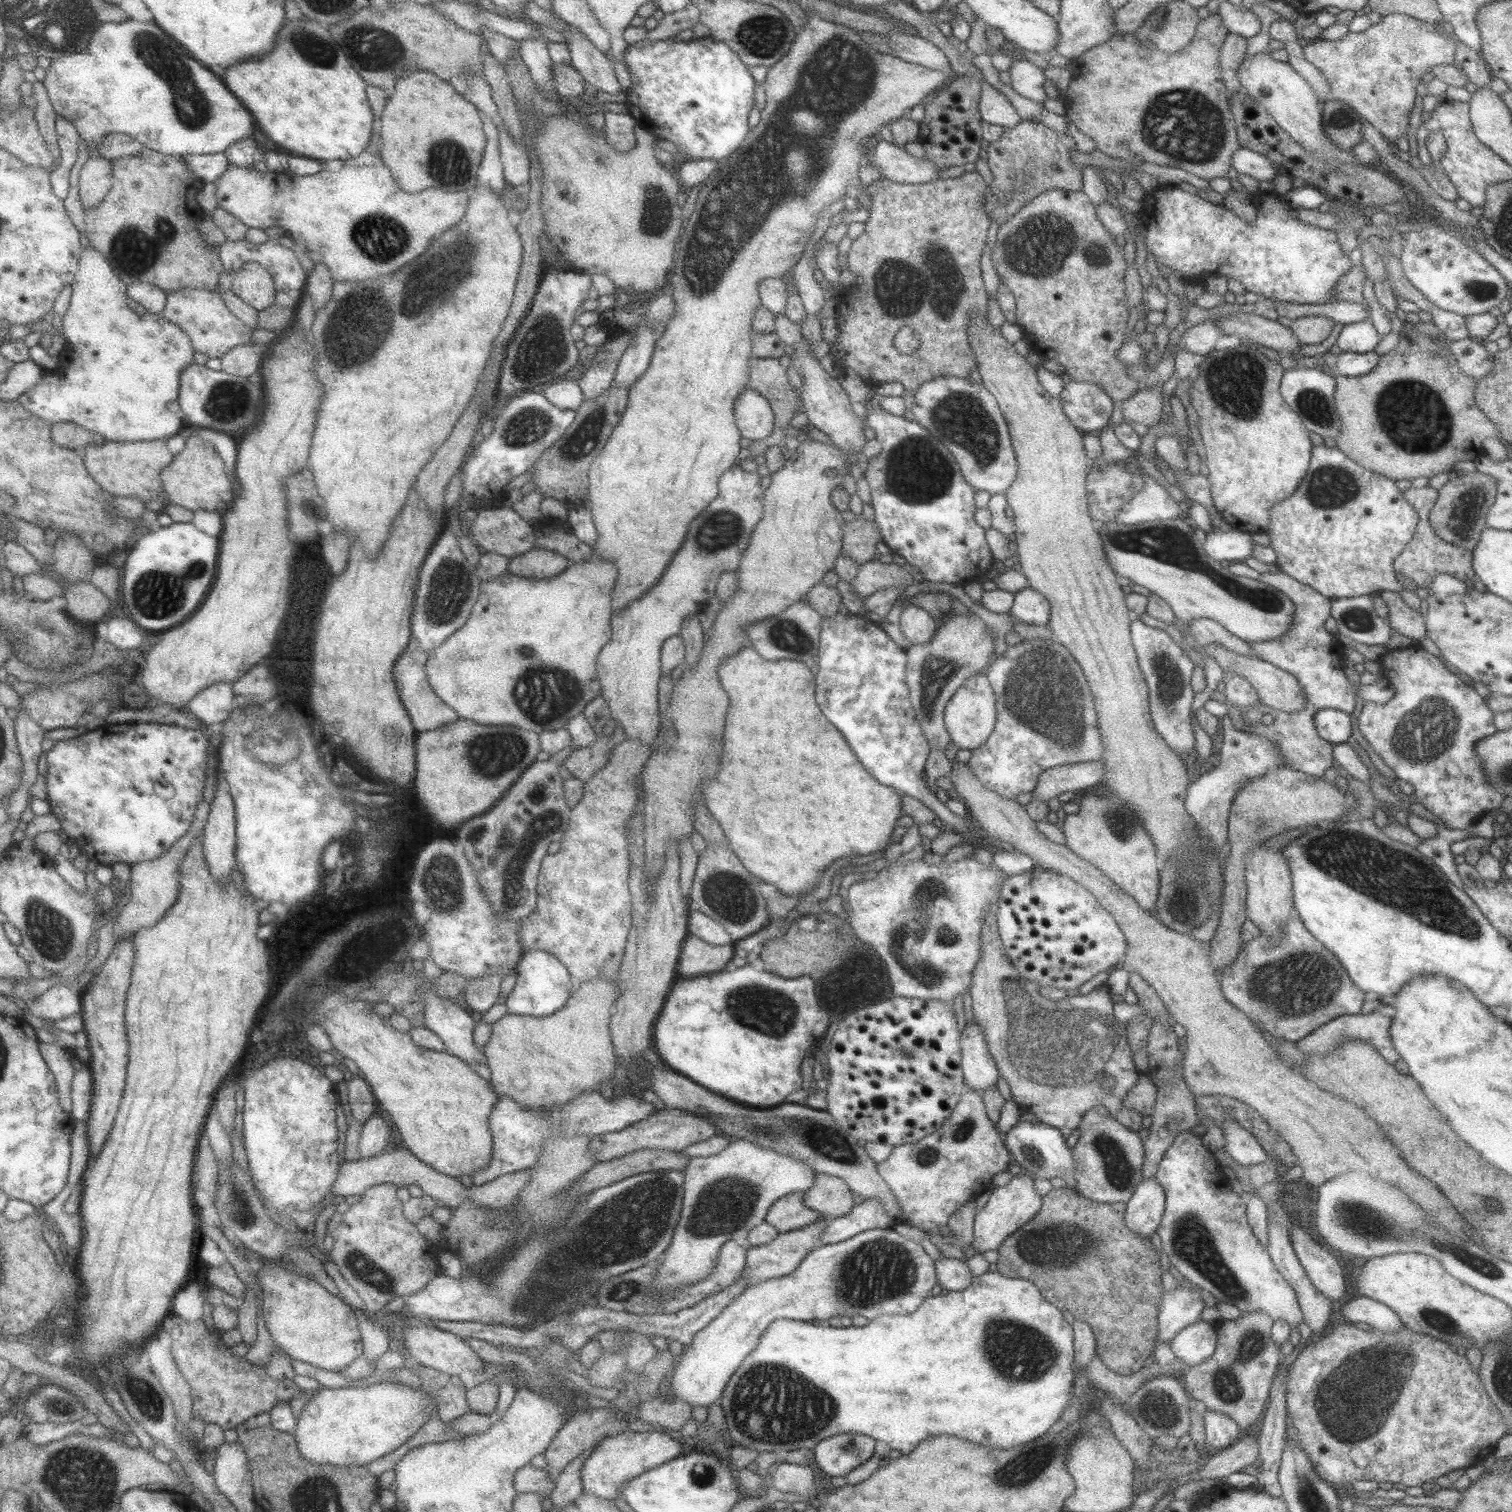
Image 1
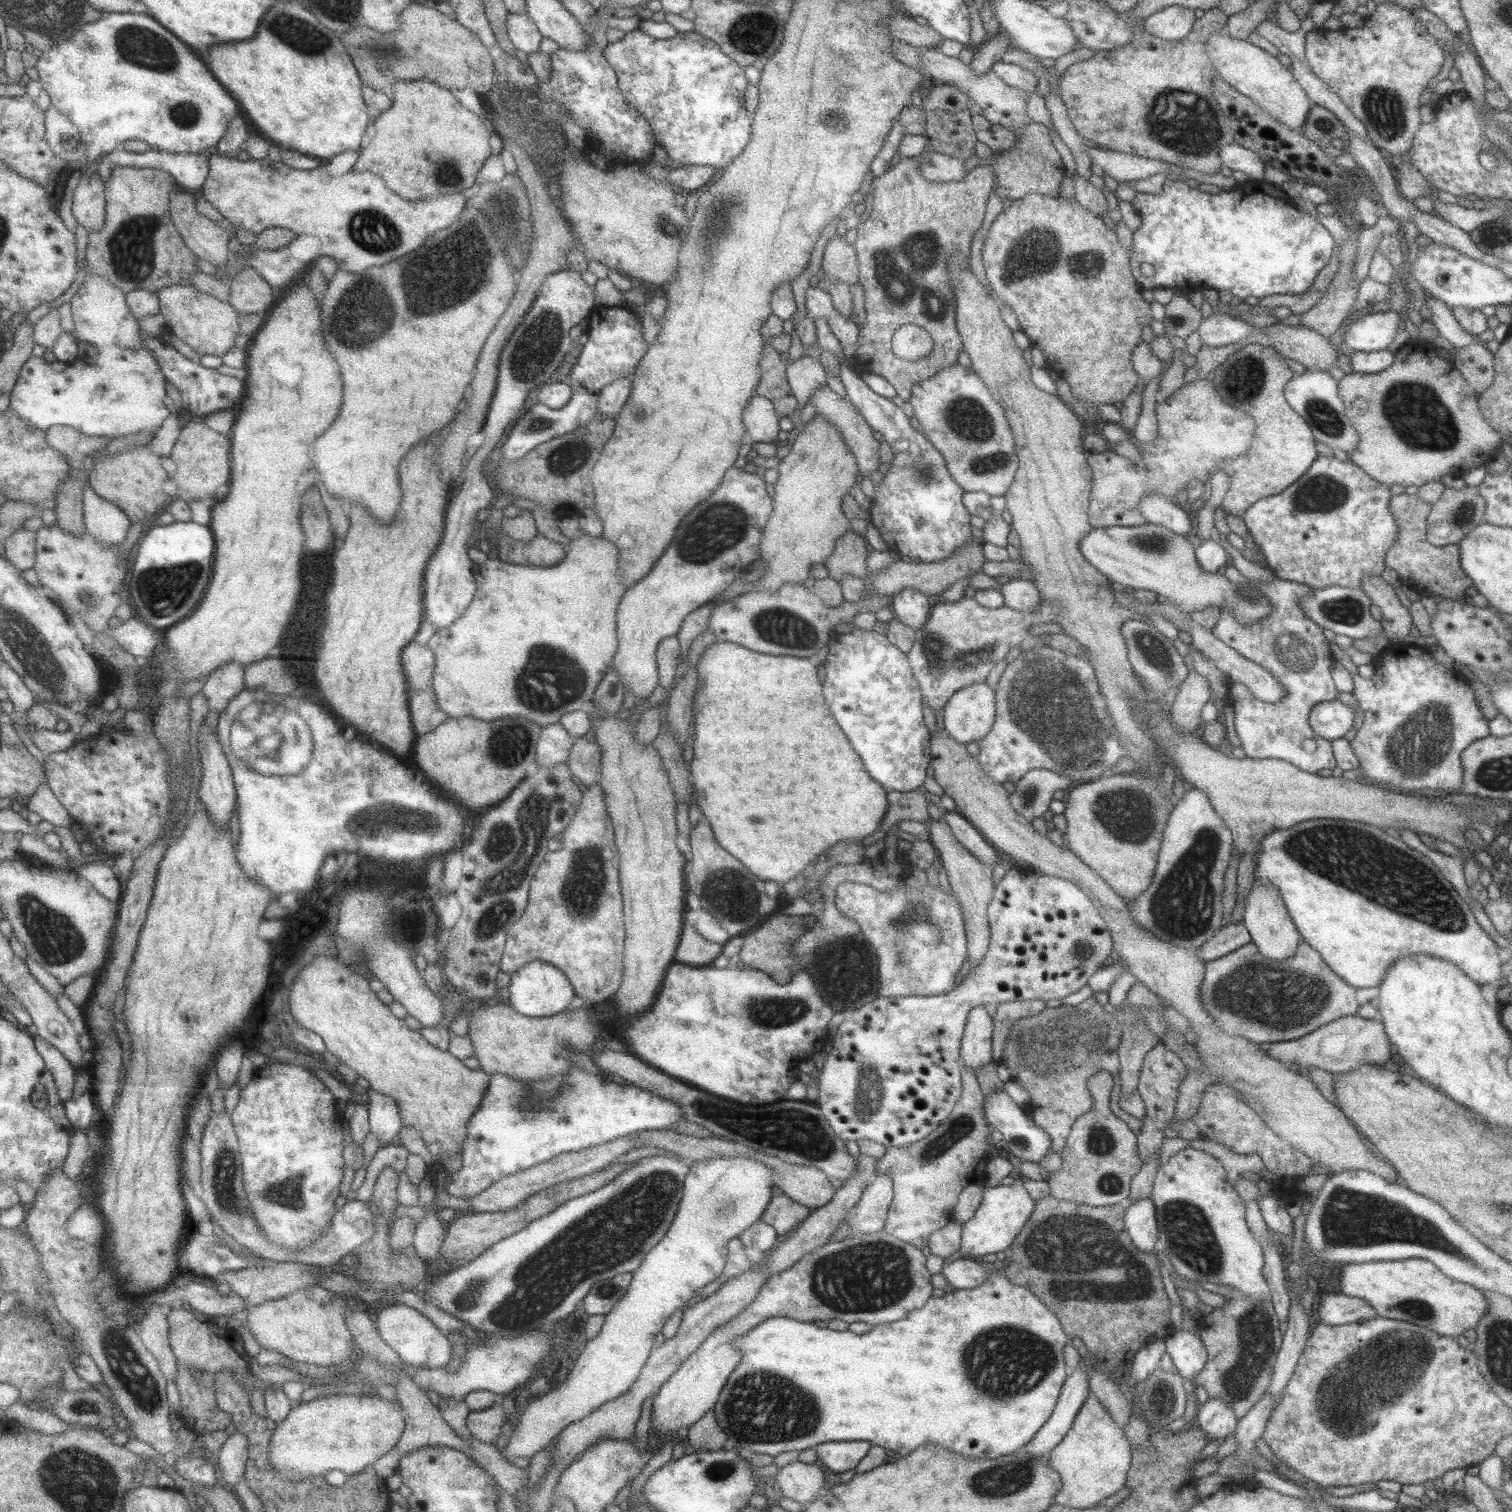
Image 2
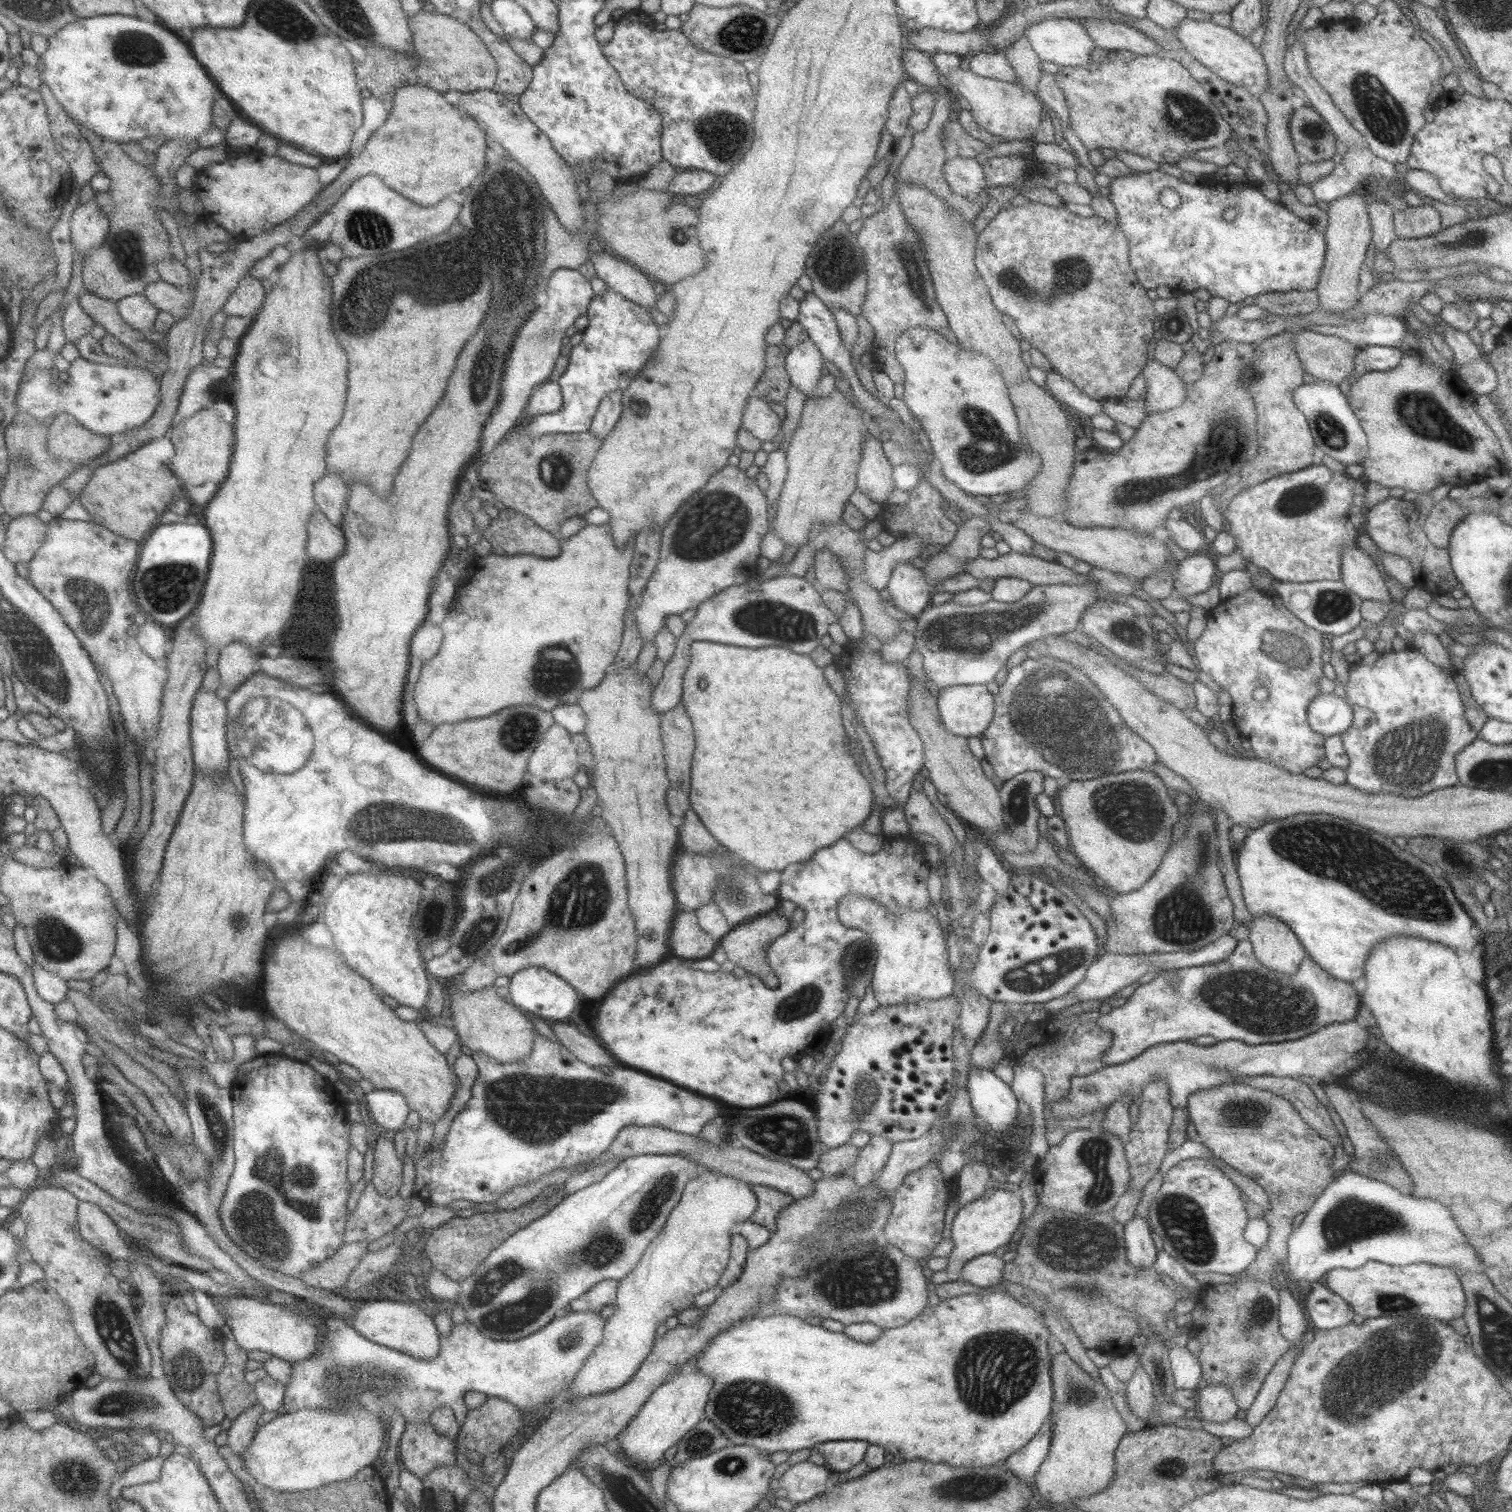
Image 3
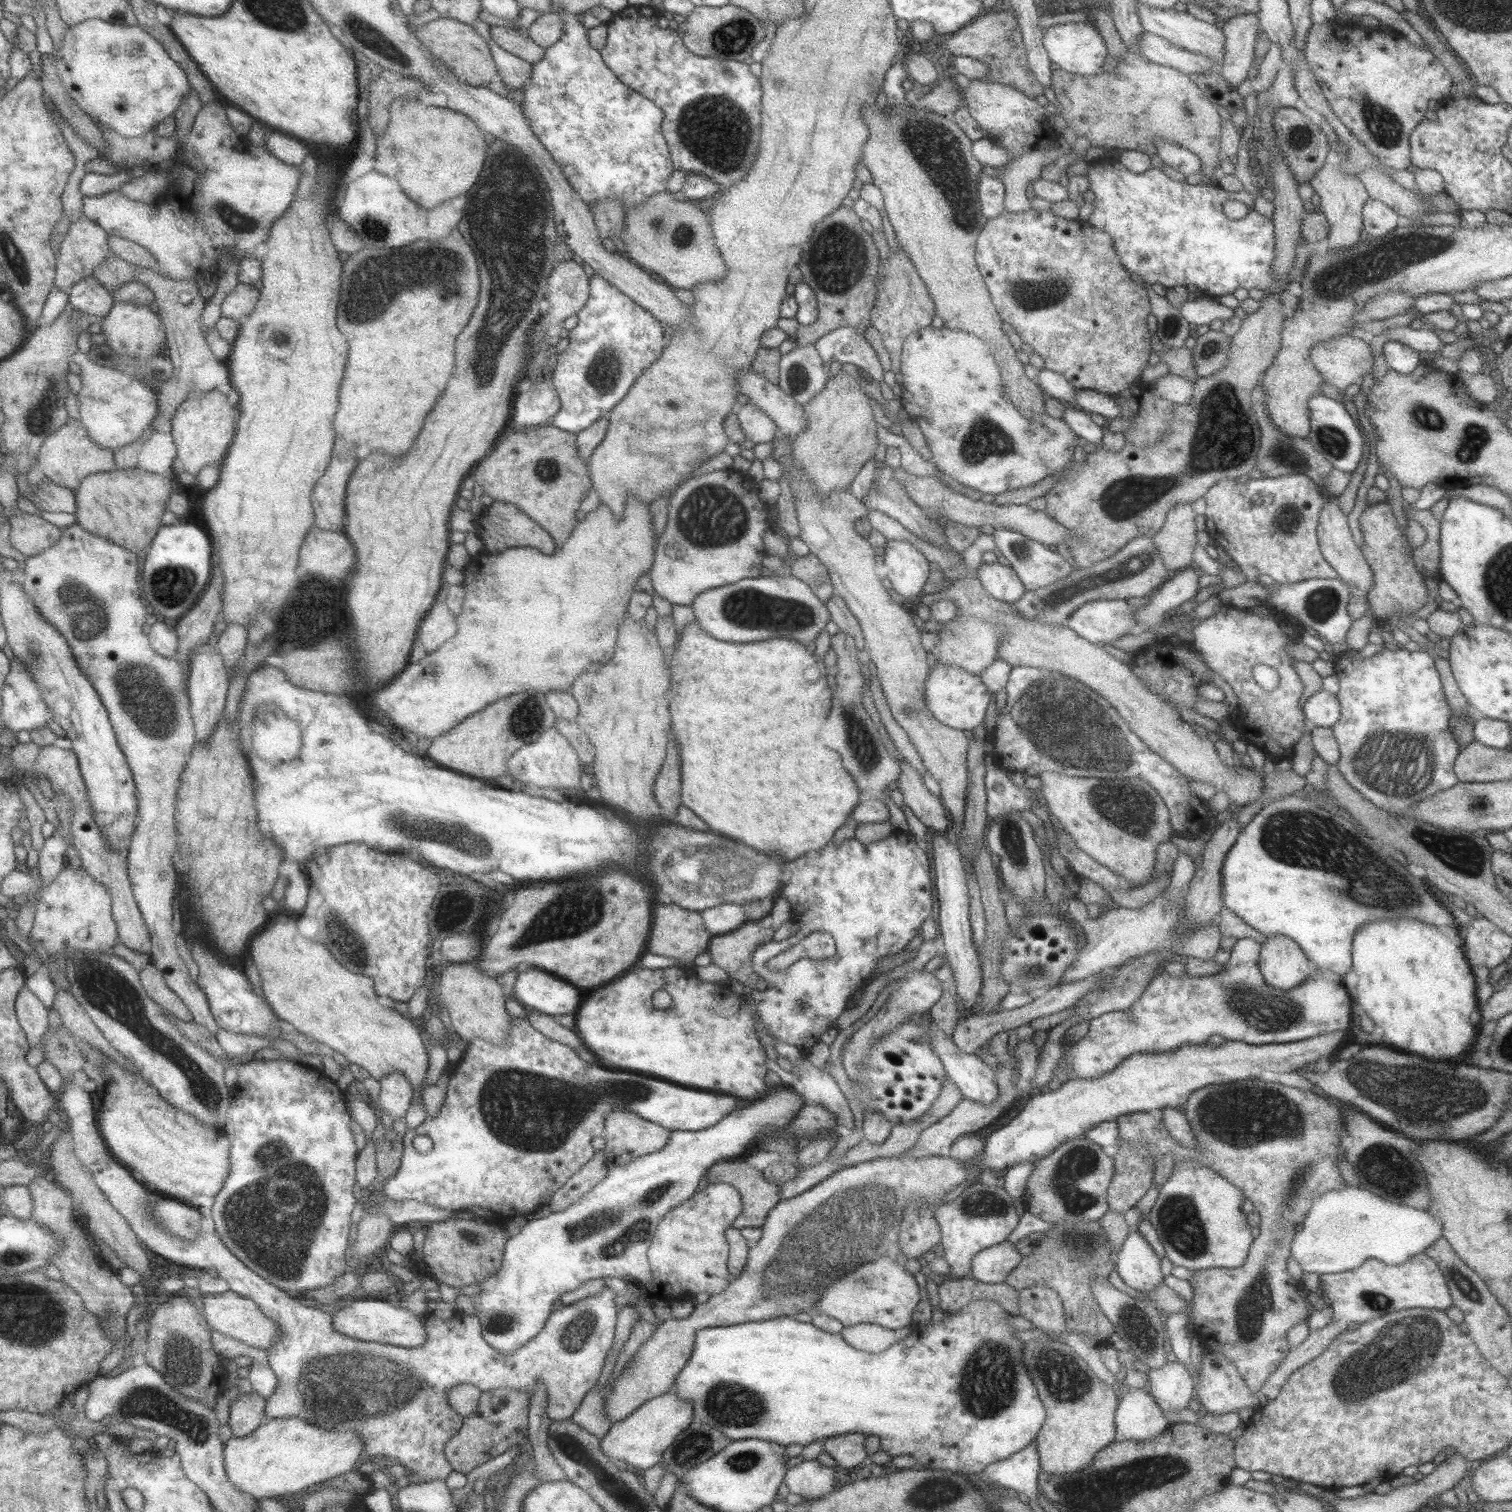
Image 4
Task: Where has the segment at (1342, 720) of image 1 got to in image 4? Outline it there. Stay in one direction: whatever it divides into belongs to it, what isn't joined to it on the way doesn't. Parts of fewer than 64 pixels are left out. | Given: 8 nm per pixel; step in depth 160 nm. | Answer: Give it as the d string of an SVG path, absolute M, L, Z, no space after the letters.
M1321 688L1304 701L1302 712L1310 726L1330 728L1339 718L1340 706L1334 694Z

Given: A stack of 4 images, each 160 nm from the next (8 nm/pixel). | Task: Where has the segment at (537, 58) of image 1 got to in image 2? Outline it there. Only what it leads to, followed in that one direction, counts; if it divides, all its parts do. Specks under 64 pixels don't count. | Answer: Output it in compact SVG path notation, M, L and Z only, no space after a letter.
M509 13L505 25L507 37L515 49L526 54L539 51L542 37L529 16Z

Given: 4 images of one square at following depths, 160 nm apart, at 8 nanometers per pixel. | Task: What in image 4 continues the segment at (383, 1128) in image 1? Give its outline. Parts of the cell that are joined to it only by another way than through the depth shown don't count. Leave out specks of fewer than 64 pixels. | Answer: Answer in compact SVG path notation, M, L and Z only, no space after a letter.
M391 1073L382 1076L378 1082L380 1093L372 1100L373 1108L380 1108L392 1120L403 1118L412 1098L416 1096L409 1079L405 1075Z

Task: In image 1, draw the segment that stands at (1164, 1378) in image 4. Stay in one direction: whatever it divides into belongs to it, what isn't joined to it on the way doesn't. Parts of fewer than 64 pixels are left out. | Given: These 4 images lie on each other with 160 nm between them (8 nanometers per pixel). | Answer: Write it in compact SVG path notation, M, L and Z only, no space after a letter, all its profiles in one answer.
M1201 1320L1189 1324L1176 1332L1169 1345L1174 1356L1182 1360L1186 1368L1197 1366L1214 1353L1214 1325Z

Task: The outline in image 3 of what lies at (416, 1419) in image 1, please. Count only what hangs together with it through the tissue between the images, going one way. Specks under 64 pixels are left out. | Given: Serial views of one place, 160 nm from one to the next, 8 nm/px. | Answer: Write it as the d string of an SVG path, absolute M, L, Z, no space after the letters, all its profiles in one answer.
M361 1407L354 1408L351 1412L329 1412L321 1409L286 1412L258 1428L254 1444L241 1454L241 1458L249 1474L255 1477L261 1486L265 1486L267 1491L295 1494L298 1491L317 1490L331 1483L347 1482L364 1467L370 1467L379 1454L387 1427L383 1421Z

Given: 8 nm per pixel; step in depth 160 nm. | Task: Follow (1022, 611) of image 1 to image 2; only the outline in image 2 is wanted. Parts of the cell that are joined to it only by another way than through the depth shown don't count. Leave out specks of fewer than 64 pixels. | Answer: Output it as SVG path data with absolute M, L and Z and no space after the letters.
M1011 579L999 586L1003 604L1020 611L1032 611L1041 600L1038 588L1030 579Z

